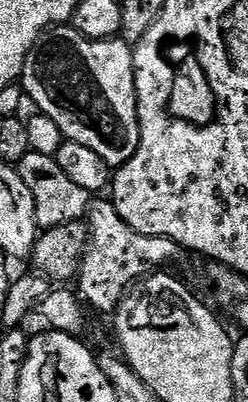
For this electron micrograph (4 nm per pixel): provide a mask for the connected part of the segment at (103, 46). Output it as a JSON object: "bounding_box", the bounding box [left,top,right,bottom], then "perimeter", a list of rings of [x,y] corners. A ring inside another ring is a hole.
{"bounding_box":[22,24,140,168],"perimeter":[[[65,24],[44,31],[24,58],[22,85],[35,109],[50,116],[67,141],[86,144],[113,168],[127,164],[140,147],[132,51],[119,36],[90,40]]]}

